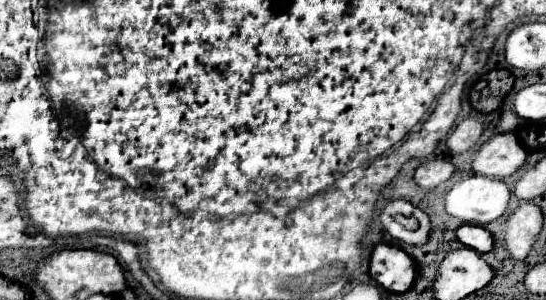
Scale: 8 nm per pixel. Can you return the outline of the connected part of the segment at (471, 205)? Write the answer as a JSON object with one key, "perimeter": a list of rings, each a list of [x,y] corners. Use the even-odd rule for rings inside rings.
{"perimeter":[[[471,175],[443,193],[443,209],[465,223],[485,225],[507,211],[509,195],[511,191],[501,179]]]}

